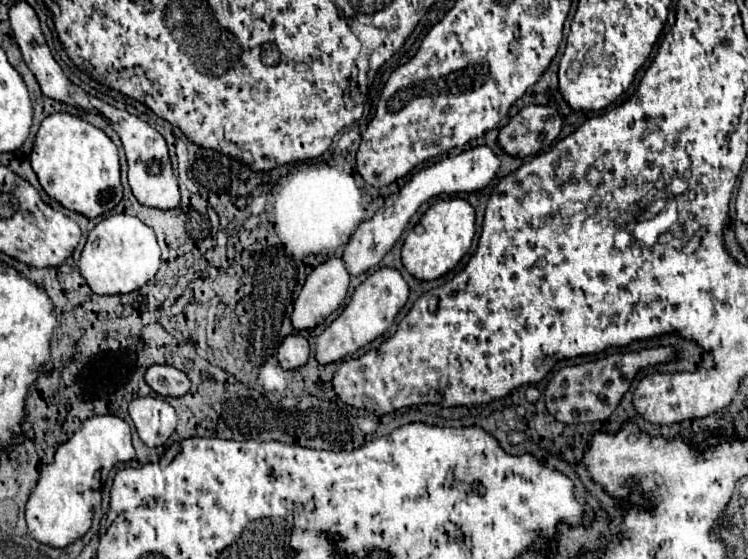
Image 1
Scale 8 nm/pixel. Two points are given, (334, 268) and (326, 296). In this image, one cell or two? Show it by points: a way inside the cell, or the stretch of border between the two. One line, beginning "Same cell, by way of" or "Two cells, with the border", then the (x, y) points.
Same cell, by way of (337, 282)

